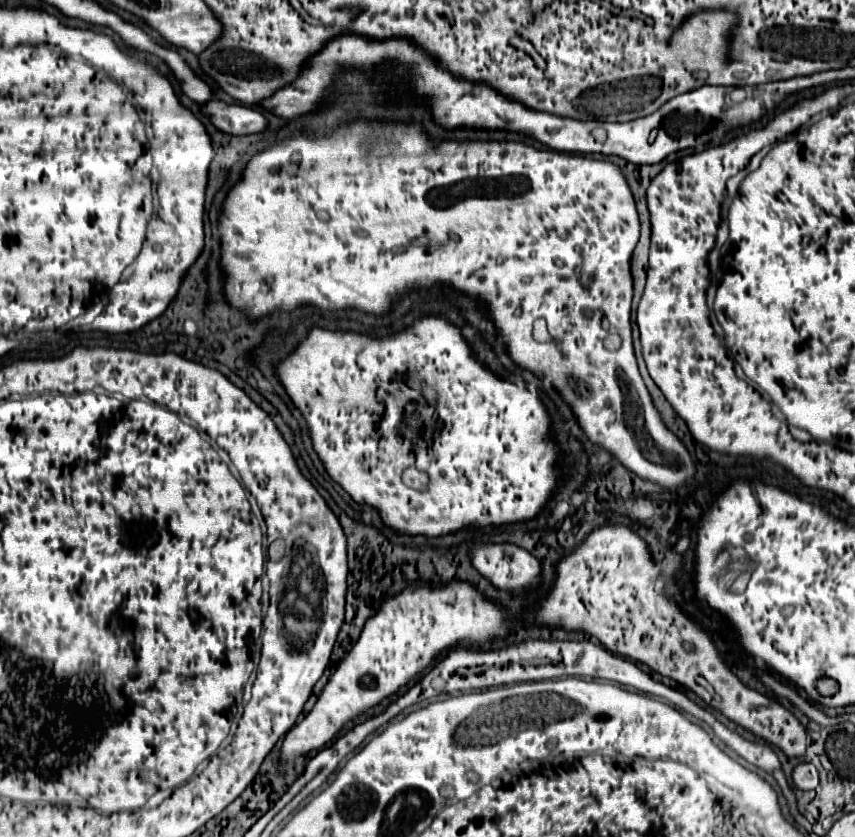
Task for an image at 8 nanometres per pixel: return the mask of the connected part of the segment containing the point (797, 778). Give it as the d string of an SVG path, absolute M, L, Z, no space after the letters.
M800 762L794 772L792 772L792 778L794 778L794 784L800 788L800 790L812 790L818 786L818 770L814 764L810 762Z

